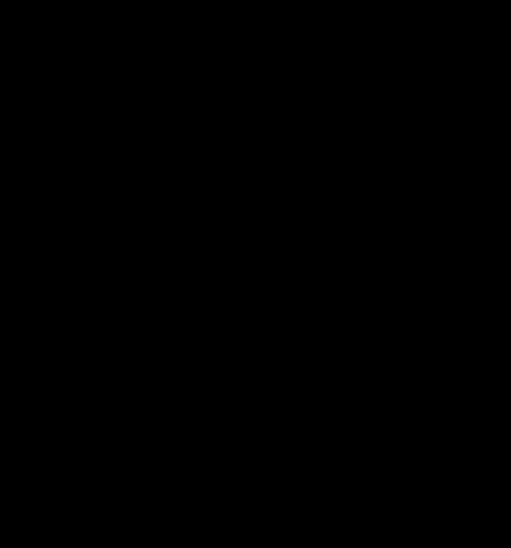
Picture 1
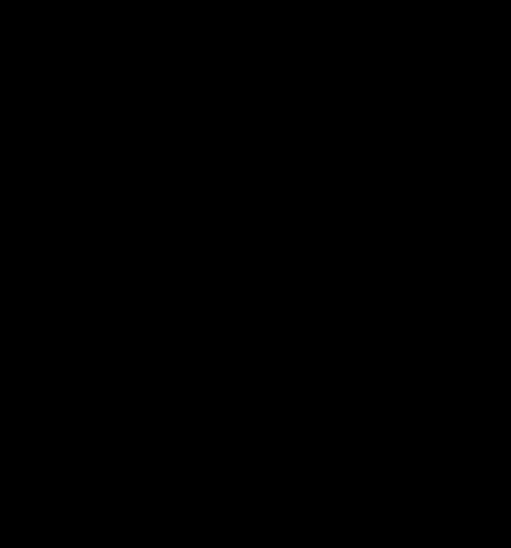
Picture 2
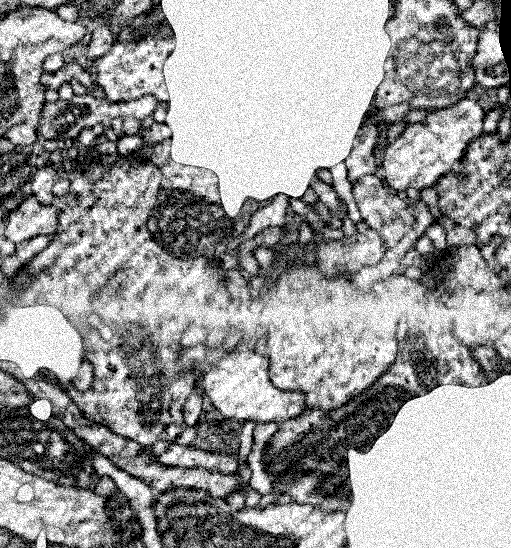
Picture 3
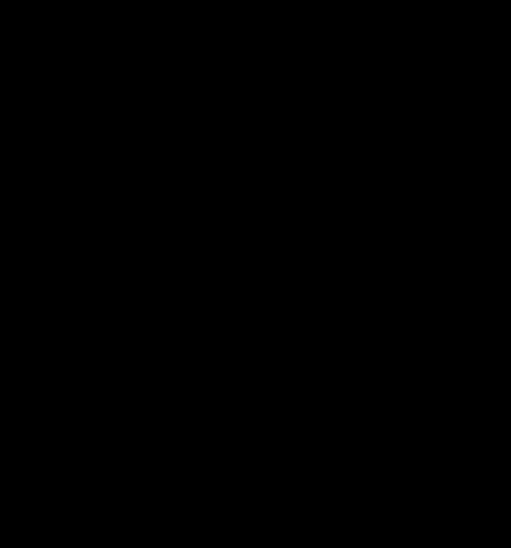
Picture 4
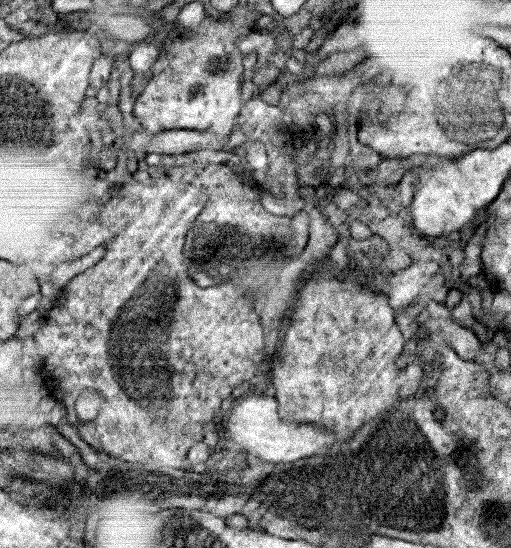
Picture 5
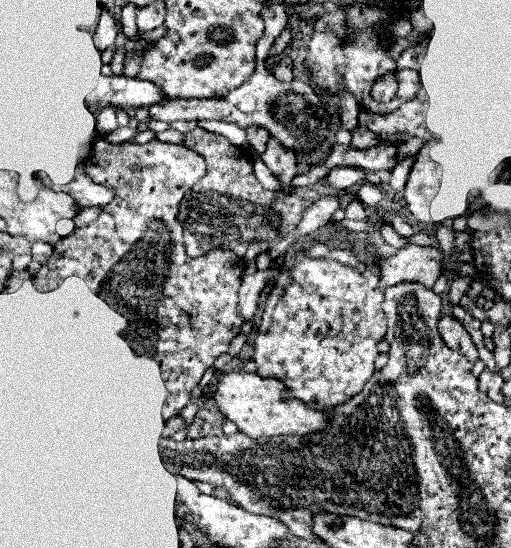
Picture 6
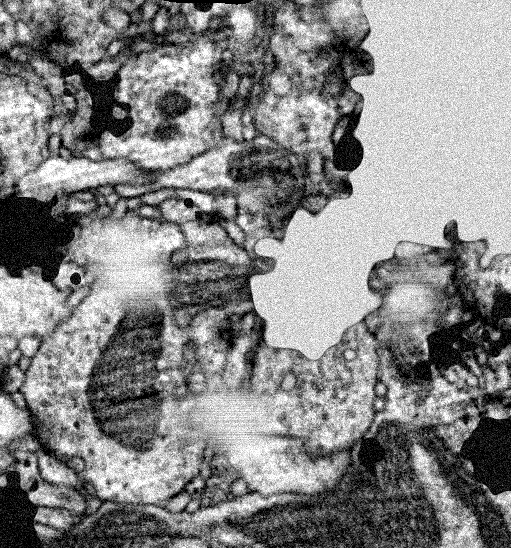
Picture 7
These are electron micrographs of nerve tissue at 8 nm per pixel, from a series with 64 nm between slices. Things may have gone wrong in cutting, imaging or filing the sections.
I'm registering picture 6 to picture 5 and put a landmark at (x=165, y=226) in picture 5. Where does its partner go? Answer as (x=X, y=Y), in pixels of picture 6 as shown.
(x=160, y=193)

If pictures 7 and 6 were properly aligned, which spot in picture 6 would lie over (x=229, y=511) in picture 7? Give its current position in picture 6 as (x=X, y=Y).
(x=215, y=445)

